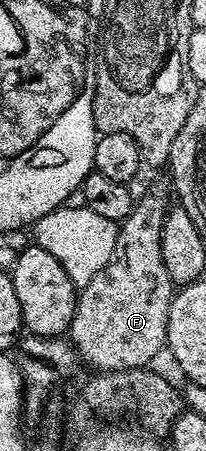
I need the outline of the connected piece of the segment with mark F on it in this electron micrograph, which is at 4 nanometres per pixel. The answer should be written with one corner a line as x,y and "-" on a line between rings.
147,194
144,198
140,197
136,201
135,207
131,209
131,215
126,218
124,222
118,223
118,234
116,236
116,244
113,245
113,254
109,257
109,262
89,283
85,284
78,291
75,300
75,315
71,321
71,328
69,331
69,341
75,347
75,353
80,359
83,358
89,365
95,366
96,371
106,372
109,370
137,370
151,364
151,361
158,356
159,353
164,353
167,344
167,325
169,324
169,308
171,307
171,300
176,293
177,287
172,282
169,272
165,272
165,260
161,256
161,228
163,227
163,215
165,213
165,205
155,194

